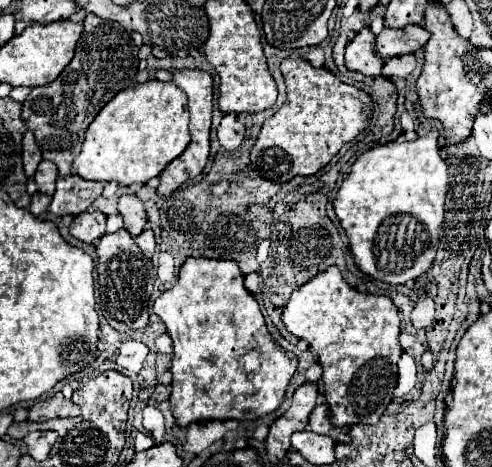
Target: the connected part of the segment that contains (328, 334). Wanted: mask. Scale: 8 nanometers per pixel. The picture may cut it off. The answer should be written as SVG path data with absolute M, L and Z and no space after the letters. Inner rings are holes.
M328 267L324 273L318 273L318 277L312 277L306 285L302 285L298 291L292 293L290 301L286 303L282 311L282 321L286 329L310 343L310 349L316 351L318 363L322 365L322 383L324 383L324 397L330 405L332 423L336 427L366 423L376 423L388 403L392 401L396 383L398 383L398 359L402 355L402 347L398 343L400 335L400 315L396 305L390 301L390 297L380 297L372 293L360 293L354 287L350 287L340 269Z

